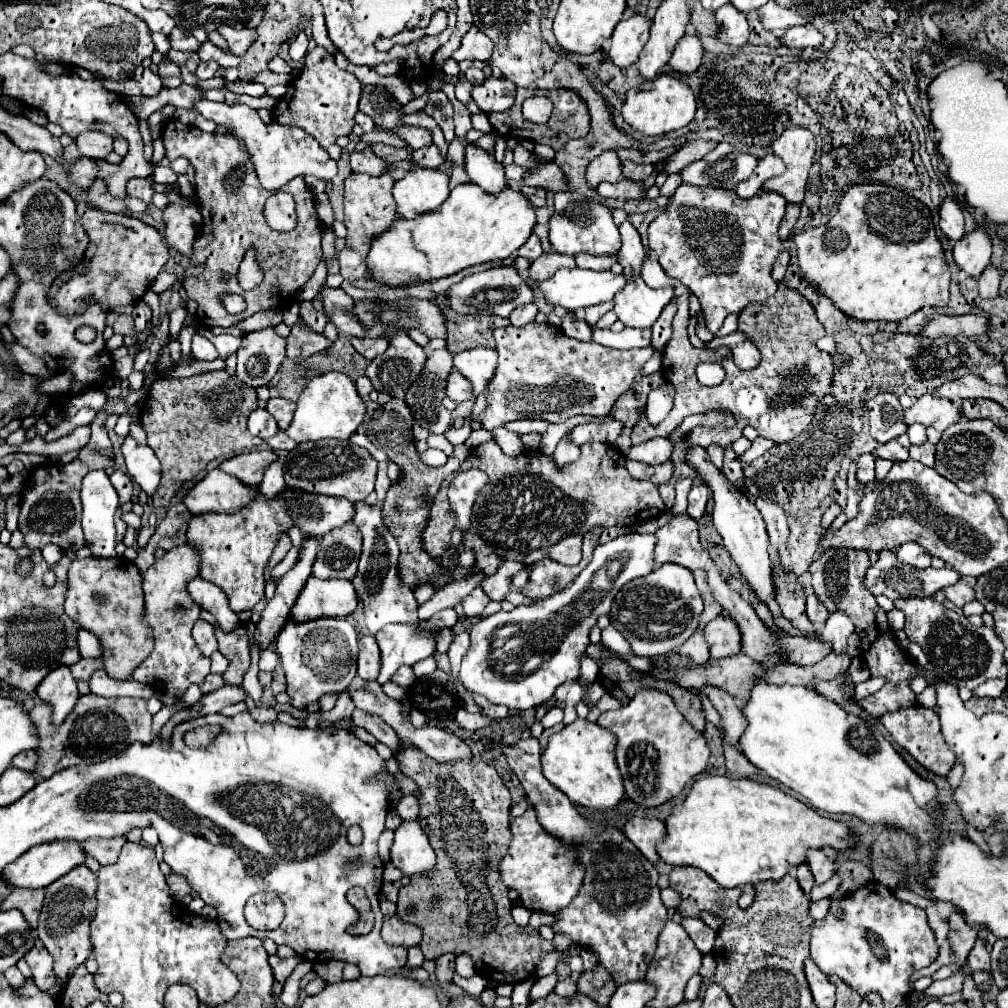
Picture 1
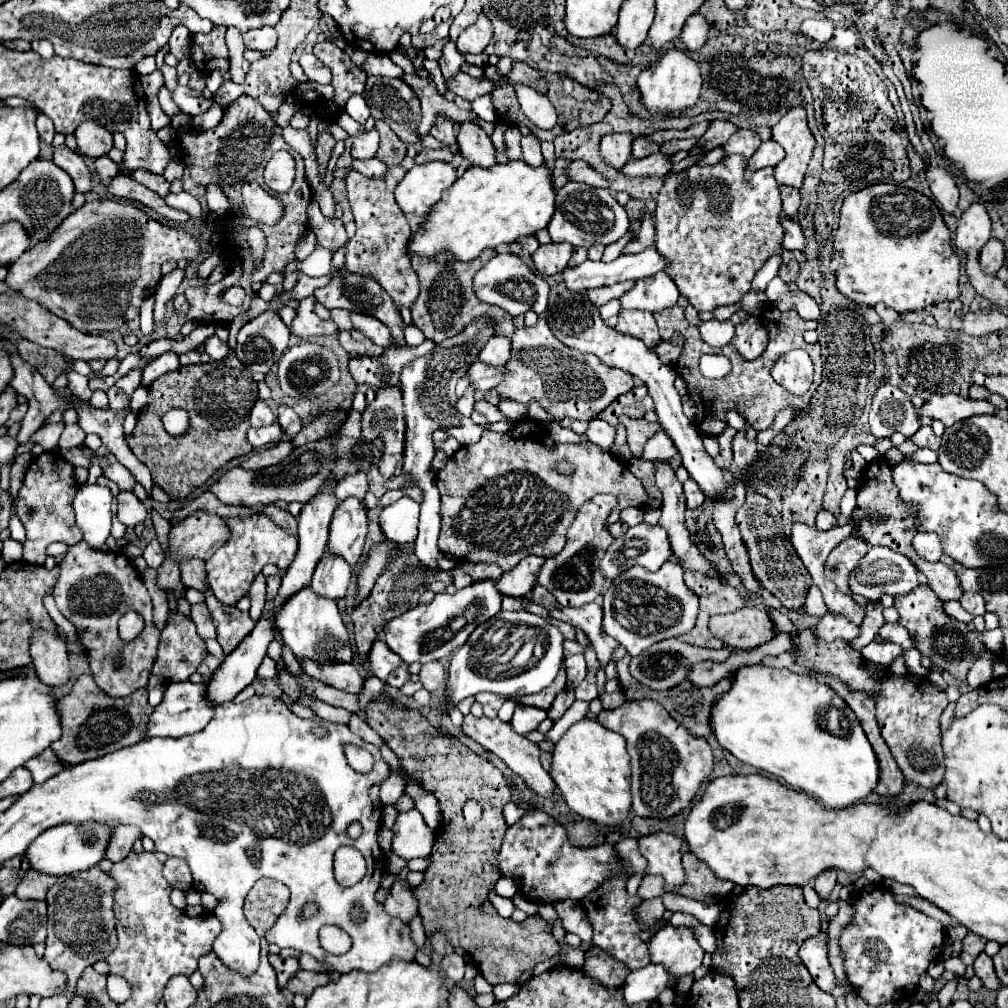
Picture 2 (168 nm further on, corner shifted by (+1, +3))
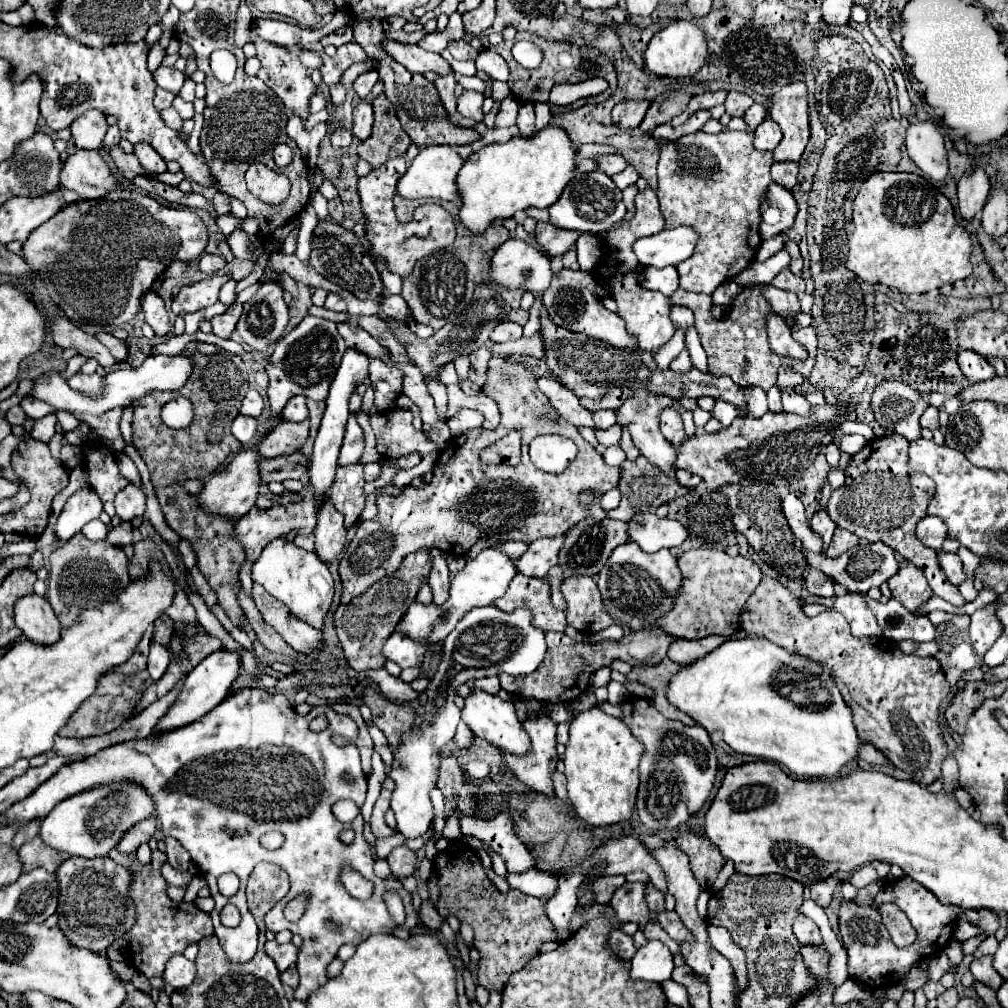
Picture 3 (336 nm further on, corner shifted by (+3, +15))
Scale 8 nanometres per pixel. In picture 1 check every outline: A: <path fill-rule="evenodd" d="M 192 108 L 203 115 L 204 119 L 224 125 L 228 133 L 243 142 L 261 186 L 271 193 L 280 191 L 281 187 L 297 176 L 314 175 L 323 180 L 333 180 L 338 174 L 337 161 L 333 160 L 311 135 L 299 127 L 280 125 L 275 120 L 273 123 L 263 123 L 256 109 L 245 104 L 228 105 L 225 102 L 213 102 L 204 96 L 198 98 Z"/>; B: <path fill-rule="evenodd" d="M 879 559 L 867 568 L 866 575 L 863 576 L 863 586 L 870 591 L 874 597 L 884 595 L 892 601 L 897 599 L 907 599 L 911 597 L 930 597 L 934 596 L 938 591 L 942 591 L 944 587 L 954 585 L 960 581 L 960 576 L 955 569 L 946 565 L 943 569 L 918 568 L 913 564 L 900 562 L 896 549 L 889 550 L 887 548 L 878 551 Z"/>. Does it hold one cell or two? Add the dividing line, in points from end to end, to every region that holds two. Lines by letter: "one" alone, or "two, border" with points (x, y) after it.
A: one
B: one

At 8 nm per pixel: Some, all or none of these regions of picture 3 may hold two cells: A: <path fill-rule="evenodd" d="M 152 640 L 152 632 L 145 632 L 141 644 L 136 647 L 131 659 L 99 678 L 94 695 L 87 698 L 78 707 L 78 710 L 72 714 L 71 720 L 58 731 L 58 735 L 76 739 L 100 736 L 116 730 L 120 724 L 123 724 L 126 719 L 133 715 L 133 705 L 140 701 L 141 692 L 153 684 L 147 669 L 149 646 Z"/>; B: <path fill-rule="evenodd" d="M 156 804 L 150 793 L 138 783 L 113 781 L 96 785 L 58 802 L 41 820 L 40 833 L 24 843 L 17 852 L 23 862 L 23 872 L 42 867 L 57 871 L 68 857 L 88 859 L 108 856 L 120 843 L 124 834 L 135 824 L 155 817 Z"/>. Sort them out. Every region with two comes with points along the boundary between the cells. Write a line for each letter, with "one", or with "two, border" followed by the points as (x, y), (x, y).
A: two, border (146, 669), (131, 673), (114, 670)
B: two, border (39, 834), (49, 845), (62, 852), (65, 851), (69, 856)

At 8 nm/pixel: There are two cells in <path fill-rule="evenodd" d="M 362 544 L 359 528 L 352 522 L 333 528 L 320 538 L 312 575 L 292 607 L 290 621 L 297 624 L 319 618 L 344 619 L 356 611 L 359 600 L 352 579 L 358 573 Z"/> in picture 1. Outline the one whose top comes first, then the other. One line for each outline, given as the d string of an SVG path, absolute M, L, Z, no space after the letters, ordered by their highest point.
M352 522L333 528L319 540L312 575L318 579L343 579L352 581L358 573L362 552L362 535Z
M310 575L307 584L296 599L295 606L292 607L290 621L297 624L319 618L344 619L356 611L358 602L358 595L352 581L336 578L318 579Z

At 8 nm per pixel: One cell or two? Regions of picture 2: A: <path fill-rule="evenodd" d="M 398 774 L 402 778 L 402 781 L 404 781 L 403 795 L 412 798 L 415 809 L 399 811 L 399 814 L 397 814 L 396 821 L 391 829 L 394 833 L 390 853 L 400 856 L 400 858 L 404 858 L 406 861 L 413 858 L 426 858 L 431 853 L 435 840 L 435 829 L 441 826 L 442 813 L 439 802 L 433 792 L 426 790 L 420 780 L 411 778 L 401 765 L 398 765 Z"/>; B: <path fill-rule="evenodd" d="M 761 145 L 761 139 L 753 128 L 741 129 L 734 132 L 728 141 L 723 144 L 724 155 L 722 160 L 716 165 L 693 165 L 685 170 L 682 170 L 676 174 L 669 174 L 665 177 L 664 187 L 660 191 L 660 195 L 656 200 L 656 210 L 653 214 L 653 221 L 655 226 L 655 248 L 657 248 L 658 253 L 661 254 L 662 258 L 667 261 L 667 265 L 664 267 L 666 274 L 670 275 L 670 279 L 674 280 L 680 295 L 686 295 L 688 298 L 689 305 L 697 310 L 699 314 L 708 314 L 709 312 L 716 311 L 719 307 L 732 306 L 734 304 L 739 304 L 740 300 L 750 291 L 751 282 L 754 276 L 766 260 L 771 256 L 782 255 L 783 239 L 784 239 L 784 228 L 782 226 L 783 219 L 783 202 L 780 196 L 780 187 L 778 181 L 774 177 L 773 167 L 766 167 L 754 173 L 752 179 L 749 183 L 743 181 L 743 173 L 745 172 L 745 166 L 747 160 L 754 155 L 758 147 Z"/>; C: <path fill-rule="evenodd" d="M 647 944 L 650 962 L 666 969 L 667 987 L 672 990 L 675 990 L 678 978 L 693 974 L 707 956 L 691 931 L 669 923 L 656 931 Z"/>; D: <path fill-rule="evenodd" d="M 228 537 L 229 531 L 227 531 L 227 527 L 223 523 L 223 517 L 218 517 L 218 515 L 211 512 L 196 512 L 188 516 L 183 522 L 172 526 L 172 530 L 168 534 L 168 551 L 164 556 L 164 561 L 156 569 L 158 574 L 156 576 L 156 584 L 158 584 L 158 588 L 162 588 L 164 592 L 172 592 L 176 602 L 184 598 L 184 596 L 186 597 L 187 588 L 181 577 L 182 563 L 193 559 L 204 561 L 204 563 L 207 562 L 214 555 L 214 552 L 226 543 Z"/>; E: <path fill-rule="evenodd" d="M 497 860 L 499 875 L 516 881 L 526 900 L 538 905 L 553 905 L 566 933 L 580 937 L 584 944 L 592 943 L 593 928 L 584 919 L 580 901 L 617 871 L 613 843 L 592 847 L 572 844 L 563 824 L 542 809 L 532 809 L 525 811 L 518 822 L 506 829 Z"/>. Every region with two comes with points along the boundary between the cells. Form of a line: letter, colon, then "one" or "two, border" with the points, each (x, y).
A: two, border (414, 809), (421, 814), (423, 821), (434, 830)
B: two, border (746, 160), (741, 155), (732, 154), (721, 161)
C: one
D: one
E: two, border (579, 902), (577, 900), (564, 899), (552, 904)

